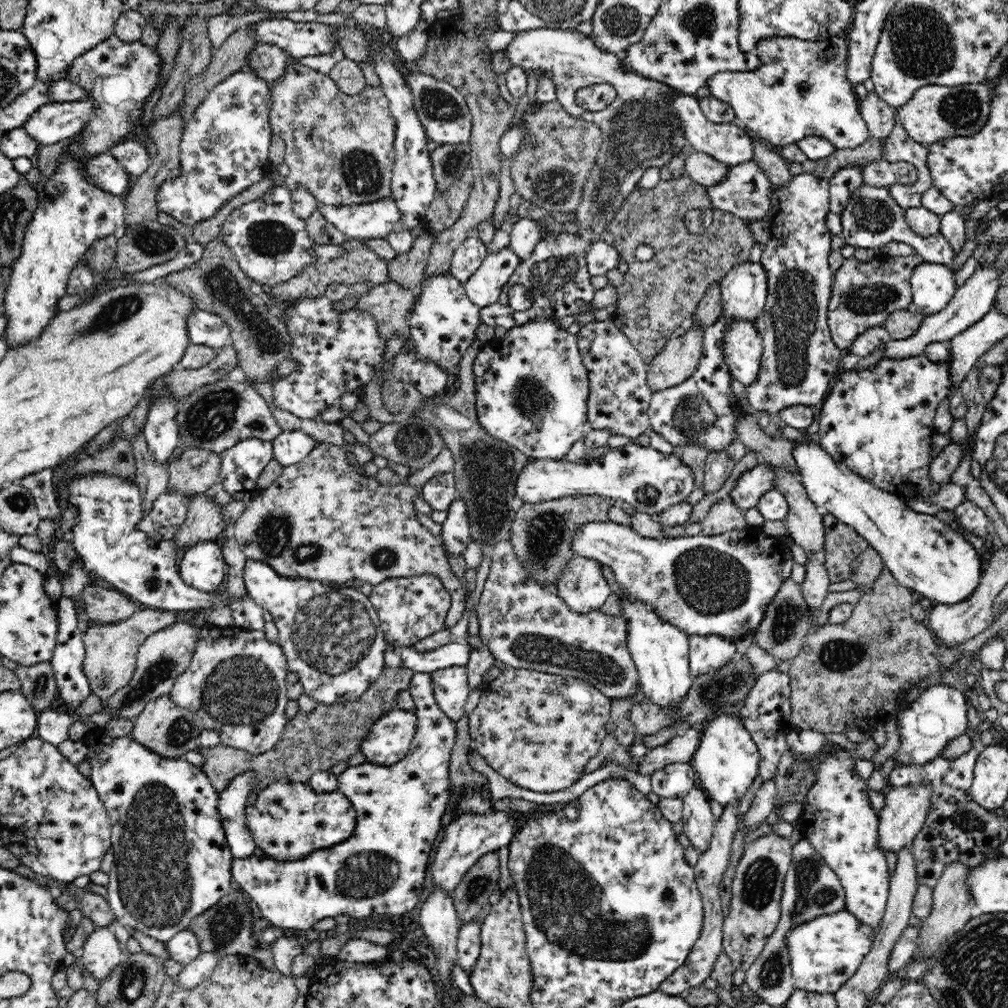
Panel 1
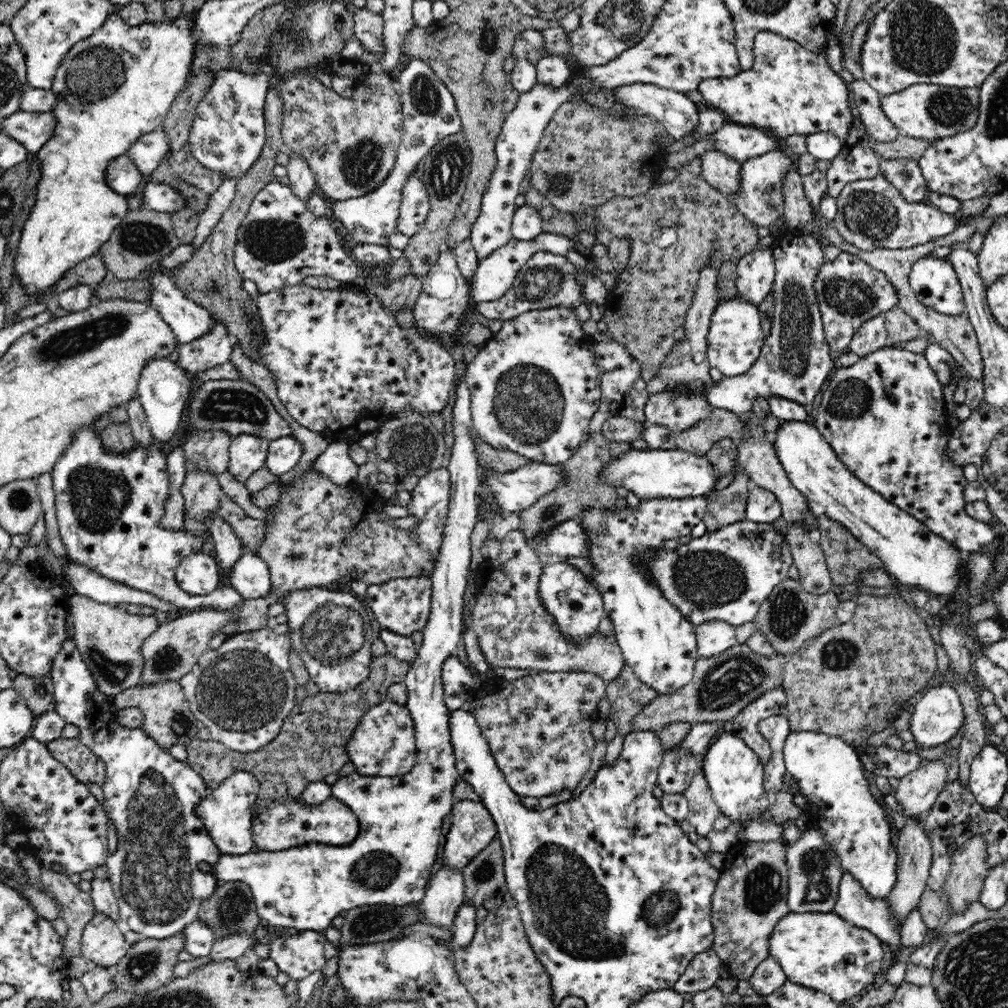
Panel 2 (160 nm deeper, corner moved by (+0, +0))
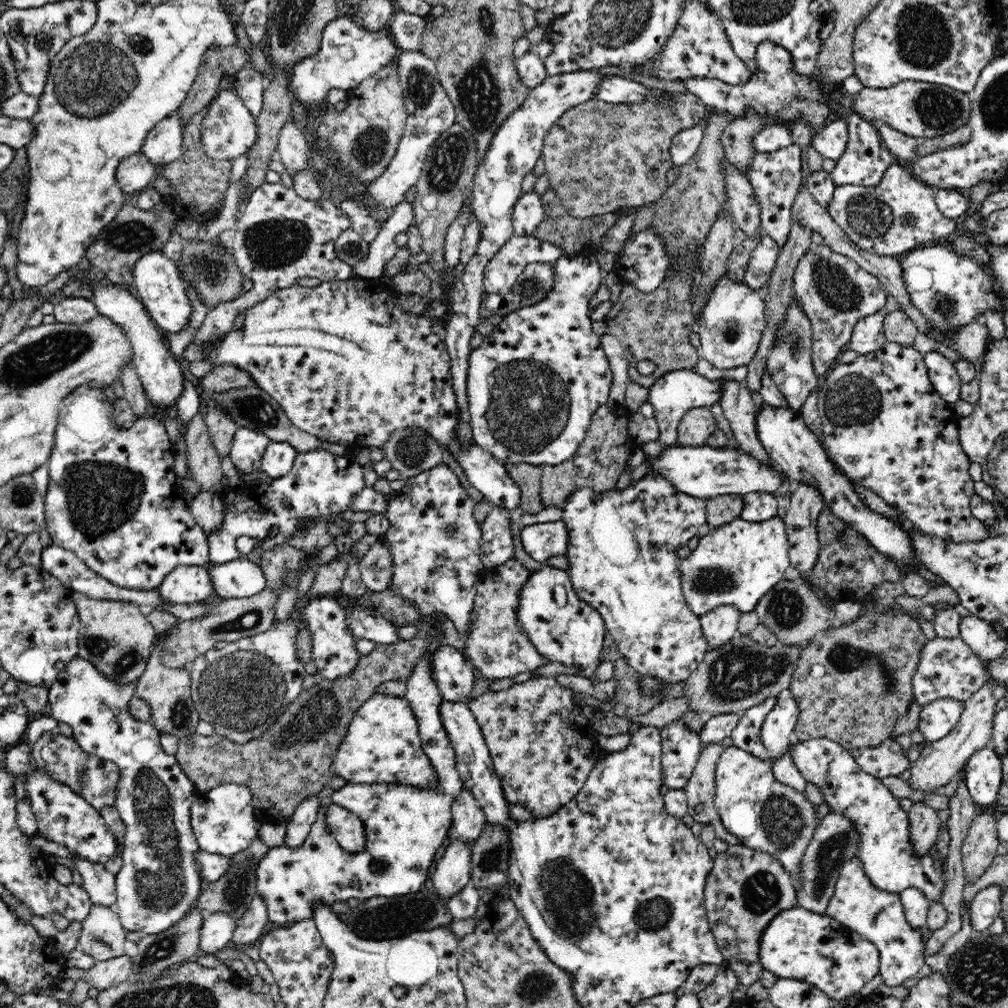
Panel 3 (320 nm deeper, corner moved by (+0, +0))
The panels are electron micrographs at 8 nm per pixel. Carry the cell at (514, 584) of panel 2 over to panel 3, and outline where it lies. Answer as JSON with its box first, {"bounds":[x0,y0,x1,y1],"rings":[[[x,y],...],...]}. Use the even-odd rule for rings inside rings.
{"bounds":[462,557,546,683],"rings":[[[514,557],[506,564],[484,568],[481,572],[475,597],[476,622],[468,636],[463,639],[462,652],[472,664],[472,668],[480,672],[482,681],[491,683],[501,678],[513,679],[522,672],[531,672],[546,664],[544,656],[530,643],[527,634],[523,633],[517,622],[517,595],[530,576],[531,574]]]}

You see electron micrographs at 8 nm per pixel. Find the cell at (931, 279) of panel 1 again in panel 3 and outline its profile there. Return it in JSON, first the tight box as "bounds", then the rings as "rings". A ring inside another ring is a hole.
{"bounds":[900,240,1005,340],"rings":[[[941,240],[912,248],[900,256],[900,269],[910,303],[926,317],[924,333],[934,340],[942,333],[949,335],[971,322],[983,321],[981,316],[987,310],[1004,312],[1005,296],[996,284],[992,262],[979,264],[970,256],[959,255],[952,242]]]}

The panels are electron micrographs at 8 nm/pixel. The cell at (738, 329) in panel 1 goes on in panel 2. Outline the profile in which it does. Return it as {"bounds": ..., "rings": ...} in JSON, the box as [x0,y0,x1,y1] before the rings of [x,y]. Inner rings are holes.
{"bounds":[707,296,764,376],"rings":[[[739,296],[719,300],[711,316],[707,334],[707,358],[711,368],[725,376],[744,374],[759,358],[764,346],[764,331],[759,308]]]}

